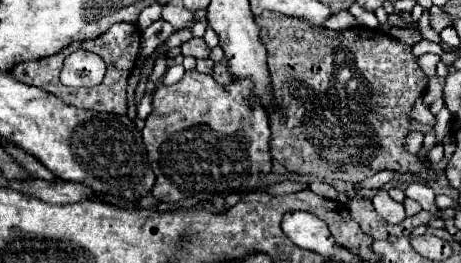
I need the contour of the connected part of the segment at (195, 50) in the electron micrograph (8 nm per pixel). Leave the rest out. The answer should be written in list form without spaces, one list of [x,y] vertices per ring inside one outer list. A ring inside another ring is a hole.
[[[190,39],[182,45],[182,55],[192,55],[196,59],[208,59],[210,57],[210,47],[206,45],[204,39]]]

